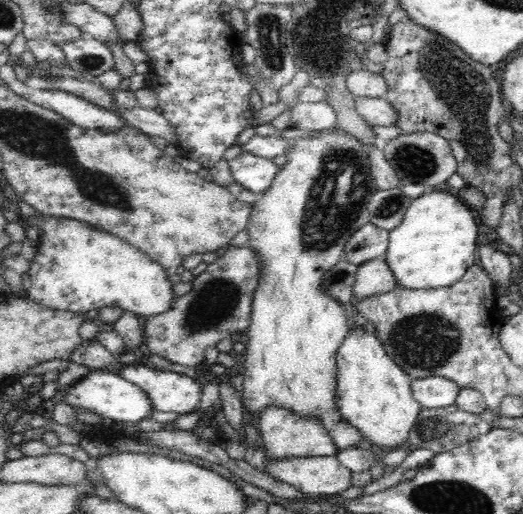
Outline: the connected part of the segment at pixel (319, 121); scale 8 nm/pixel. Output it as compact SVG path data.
M296 103L291 111L291 125L305 131L323 131L337 126L332 105L323 103Z

